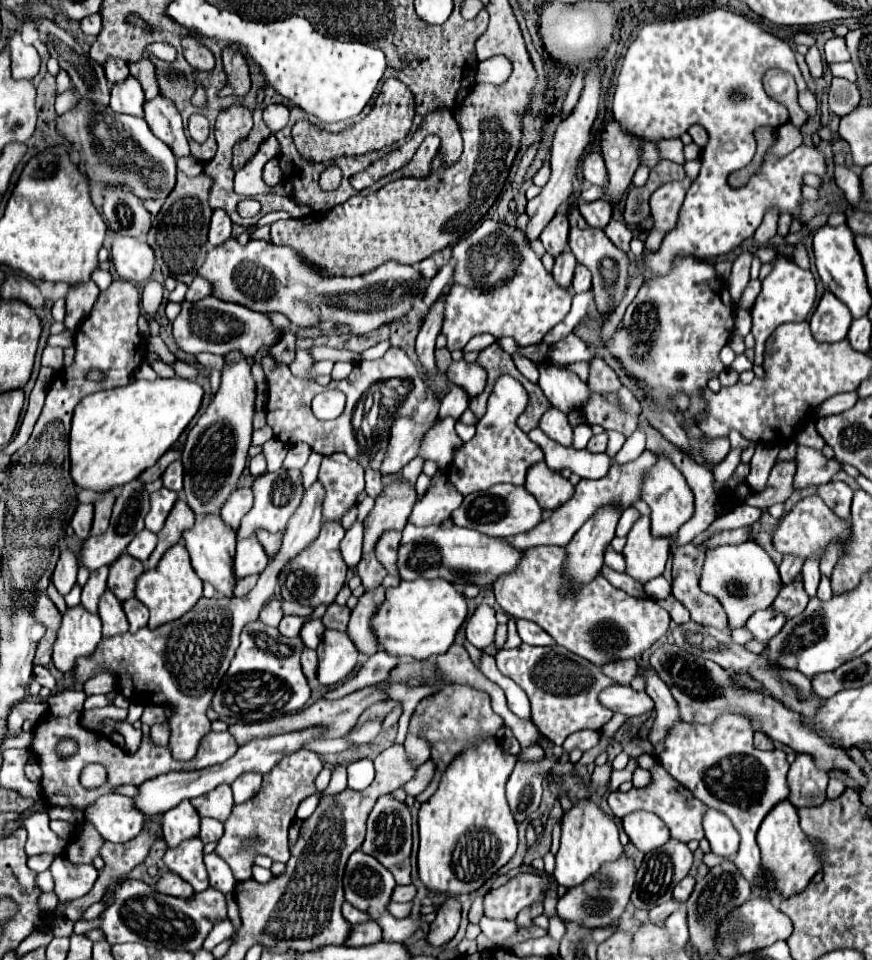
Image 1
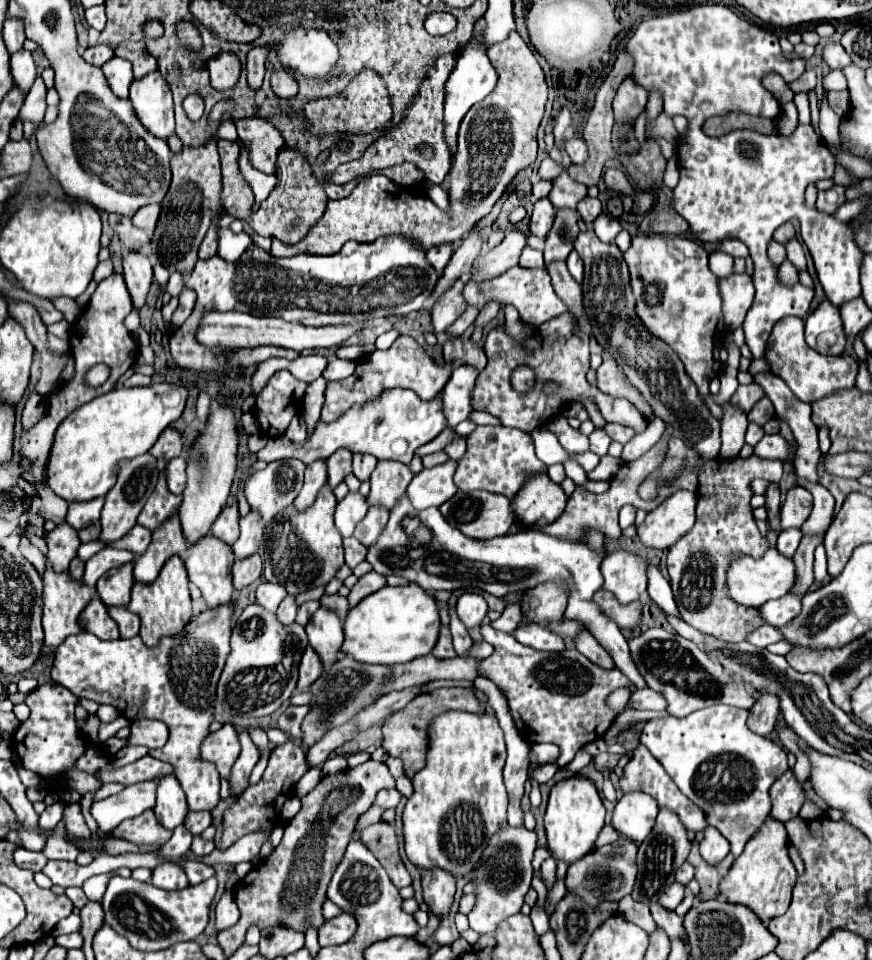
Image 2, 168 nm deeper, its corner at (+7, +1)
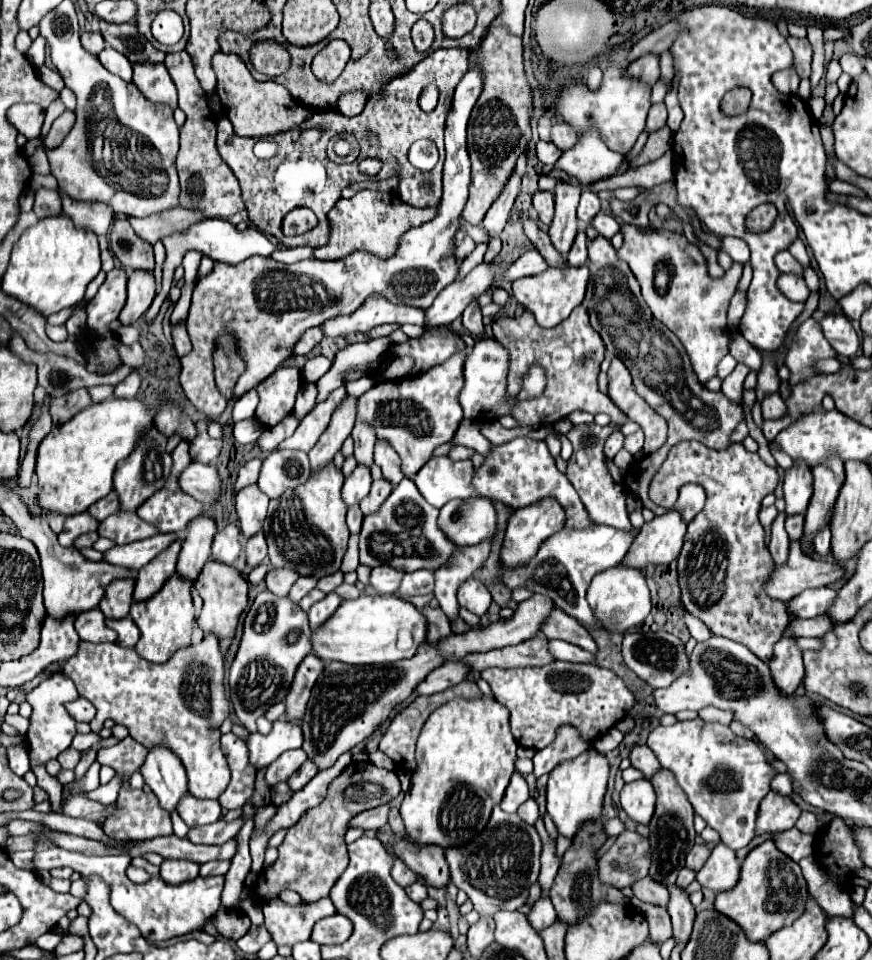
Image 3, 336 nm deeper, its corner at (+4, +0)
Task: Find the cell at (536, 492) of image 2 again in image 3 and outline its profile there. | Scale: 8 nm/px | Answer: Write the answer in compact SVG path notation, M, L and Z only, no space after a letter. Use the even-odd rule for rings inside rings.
M542 499L528 507L516 509L508 521L508 529L500 551L502 567L514 567L514 563L526 563L526 559L530 559L530 555L538 551L538 547L542 545L542 539L548 539L550 535L554 535L554 531L560 531L564 527L564 521L566 521L566 515L560 503L554 499Z

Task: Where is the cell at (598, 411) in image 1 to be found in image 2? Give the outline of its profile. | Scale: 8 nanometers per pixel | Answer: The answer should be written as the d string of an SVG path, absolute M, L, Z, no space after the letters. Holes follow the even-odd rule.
M605 424L603 430L607 432L607 436L611 436L613 440L617 440L621 444L627 444L635 436L635 430L627 428L627 426L619 426L619 424Z

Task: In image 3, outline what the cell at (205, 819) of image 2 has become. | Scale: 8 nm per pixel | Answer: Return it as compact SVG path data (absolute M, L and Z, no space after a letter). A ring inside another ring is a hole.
M182 795L182 803L178 803L178 815L184 819L188 827L208 825L220 819L220 803L208 799L194 799L194 795Z

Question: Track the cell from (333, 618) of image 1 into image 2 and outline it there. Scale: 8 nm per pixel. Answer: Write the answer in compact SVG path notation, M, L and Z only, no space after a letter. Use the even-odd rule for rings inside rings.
M325 594L325 596L321 596L321 606L327 608L327 610L333 610L335 614L339 614L341 622L343 622L343 620L347 618L347 614L349 614L347 598L343 598L343 596L339 596L339 594L333 594L333 596Z

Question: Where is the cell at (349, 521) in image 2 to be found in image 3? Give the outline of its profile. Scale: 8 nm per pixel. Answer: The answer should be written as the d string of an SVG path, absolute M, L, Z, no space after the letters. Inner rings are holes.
M358 463L356 469L346 477L346 483L342 487L342 499L346 501L346 505L356 505L360 503L372 485L372 475L370 475L370 467Z

